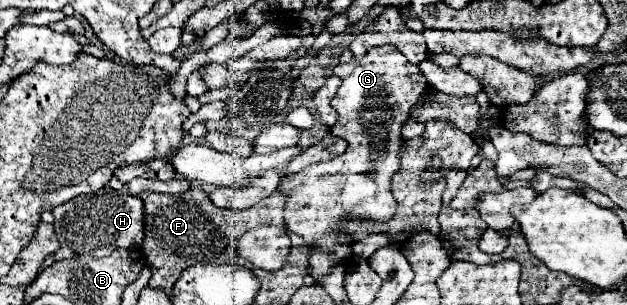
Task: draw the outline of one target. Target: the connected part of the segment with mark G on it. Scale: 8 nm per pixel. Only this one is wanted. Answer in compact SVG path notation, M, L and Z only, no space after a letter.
M384 45L382 49L372 49L372 53L366 53L362 59L352 59L350 63L338 63L334 67L334 75L338 75L342 79L342 85L338 89L338 93L332 99L332 107L338 111L338 123L330 129L332 135L344 137L348 141L348 149L336 157L330 159L326 163L316 163L306 167L300 173L282 177L278 191L288 195L286 207L284 207L284 223L290 231L294 231L296 235L304 237L306 241L316 241L318 247L312 251L310 255L310 265L308 265L308 275L312 275L316 279L316 283L322 281L324 275L328 275L332 271L332 267L346 265L350 267L350 259L352 259L352 249L350 249L350 237L344 233L338 233L334 229L338 229L344 221L346 213L352 215L360 215L364 219L372 219L372 221L388 221L394 211L396 211L396 201L392 197L392 193L388 191L388 181L392 179L392 175L396 173L398 165L400 165L400 145L404 143L400 137L400 129L406 123L406 119L410 117L410 109L416 103L416 97L420 97L420 93L424 93L428 81L426 77L420 73L420 69L412 63L408 63L408 59L392 45Z

